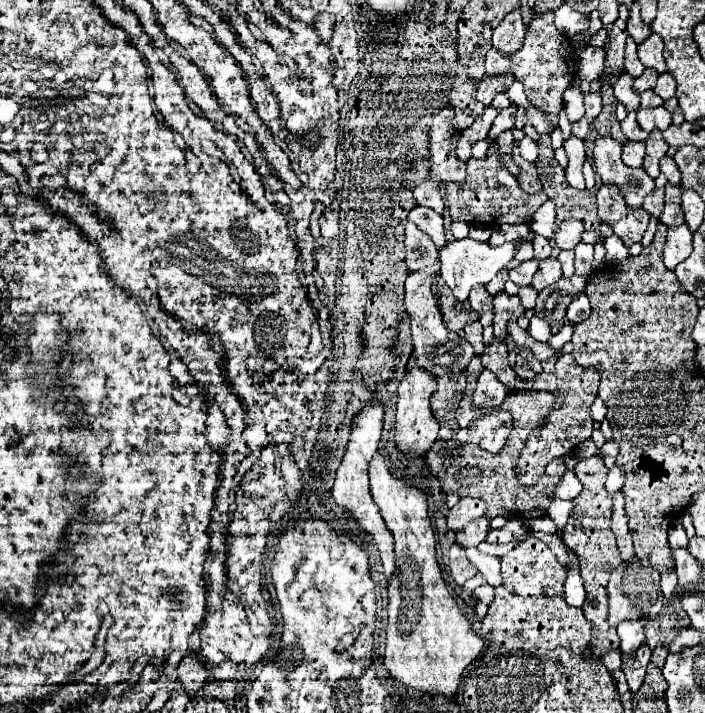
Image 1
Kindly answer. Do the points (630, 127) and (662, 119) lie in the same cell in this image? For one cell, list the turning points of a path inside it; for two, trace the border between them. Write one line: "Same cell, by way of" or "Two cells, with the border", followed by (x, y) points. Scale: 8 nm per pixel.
Two cells, with the border (637, 111), (636, 120), (638, 121), (640, 128), (649, 133)

